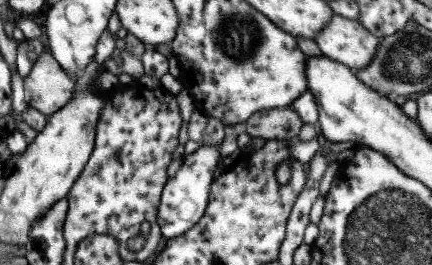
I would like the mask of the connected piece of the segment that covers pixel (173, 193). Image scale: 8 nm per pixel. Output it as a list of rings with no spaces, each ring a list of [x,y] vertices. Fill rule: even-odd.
[[[202,144],[195,152],[185,155],[174,177],[166,183],[157,211],[157,224],[164,240],[186,233],[204,215],[210,199],[211,185],[217,178],[218,167],[222,163],[219,148],[220,146]]]

